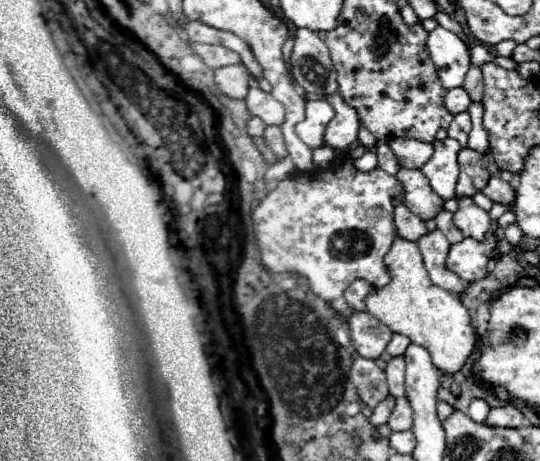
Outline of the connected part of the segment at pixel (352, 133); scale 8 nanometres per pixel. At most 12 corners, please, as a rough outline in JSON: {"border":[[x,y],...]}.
{"border":[[307,93],[328,101],[336,117],[326,129],[328,147],[342,149],[358,141],[358,113],[340,93]]}

